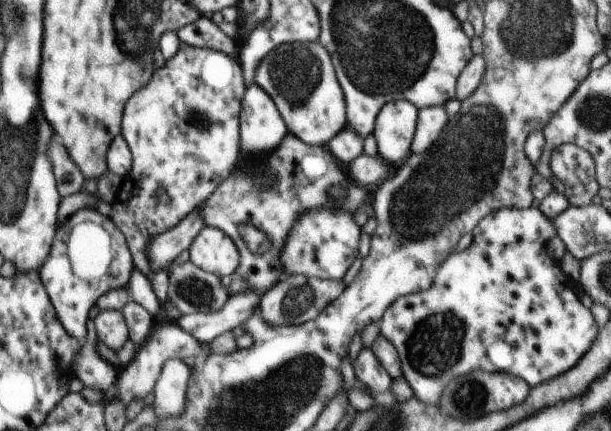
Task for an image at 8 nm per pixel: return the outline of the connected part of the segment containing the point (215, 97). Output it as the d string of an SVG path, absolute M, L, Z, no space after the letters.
M181 43L179 51L163 67L156 69L149 83L136 91L125 105L120 134L132 153L132 171L123 176L122 180L126 185L124 195L111 204L109 216L123 232L135 268L149 278L161 306L168 299L169 267L153 271L145 253L147 245L155 235L177 227L189 213L200 208L213 191L233 173L231 169L237 165L240 151L241 101L247 88L237 57Z

